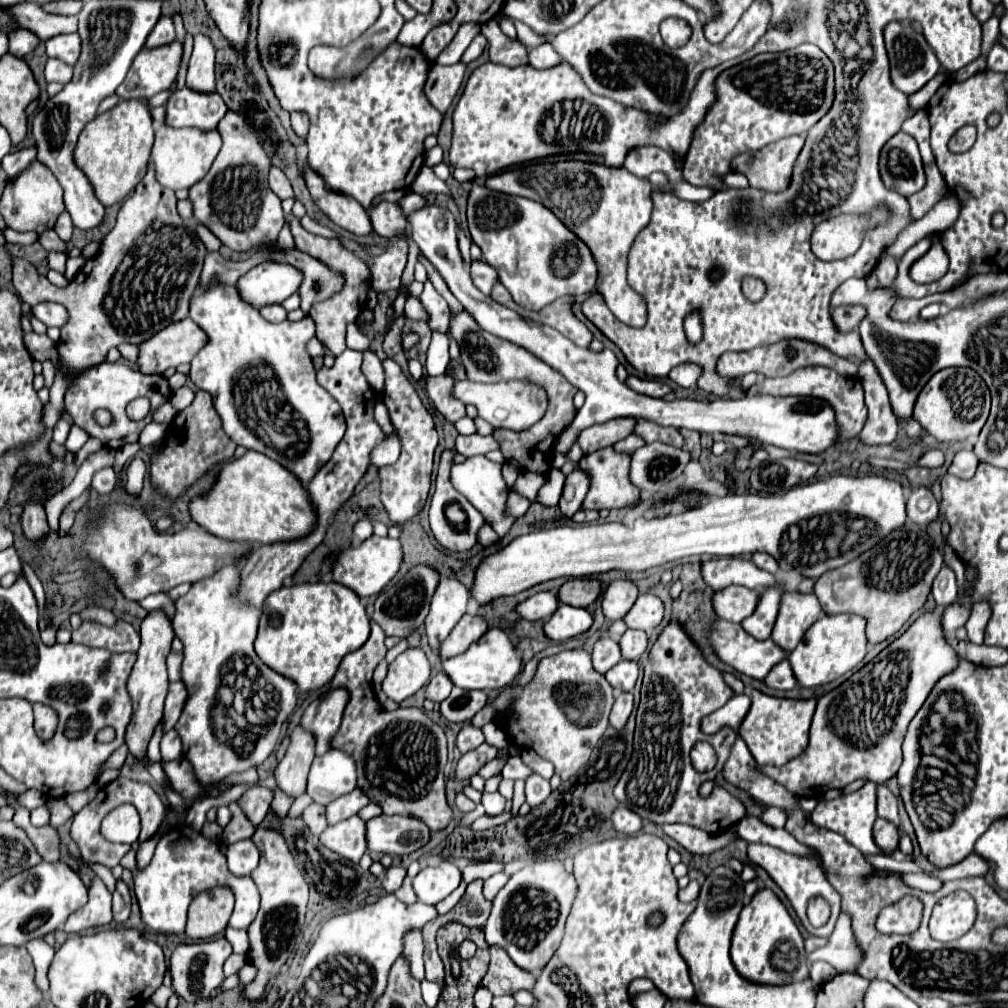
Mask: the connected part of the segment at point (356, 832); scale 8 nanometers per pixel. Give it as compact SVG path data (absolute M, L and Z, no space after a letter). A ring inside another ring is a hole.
M355 815L337 825L329 825L321 833L321 841L331 851L339 853L341 857L347 857L347 859L359 863L361 855L367 851L365 821L359 815Z

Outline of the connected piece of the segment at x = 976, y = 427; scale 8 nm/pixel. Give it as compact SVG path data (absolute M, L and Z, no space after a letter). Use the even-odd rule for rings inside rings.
M949 367L939 373L935 373L927 385L921 389L915 409L913 409L913 419L921 423L921 427L935 437L937 441L949 443L949 441L963 441L971 433L979 433L987 421L989 415L989 389L985 381L969 367Z

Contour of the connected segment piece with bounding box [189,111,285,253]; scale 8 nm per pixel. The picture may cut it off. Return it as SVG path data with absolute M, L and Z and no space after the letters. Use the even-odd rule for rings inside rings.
M227 111L217 129L223 137L223 147L209 173L195 183L189 193L195 219L205 225L223 245L235 251L243 253L269 245L277 239L285 223L281 199L267 185L267 169L271 167L271 161L239 113Z

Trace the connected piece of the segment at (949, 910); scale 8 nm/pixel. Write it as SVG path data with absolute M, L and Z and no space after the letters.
M955 891L935 905L929 931L937 941L955 941L971 929L975 915L973 897L967 891Z

